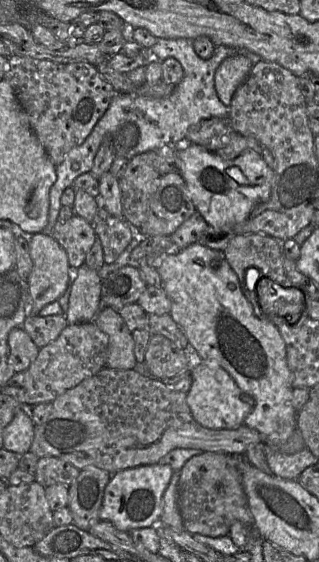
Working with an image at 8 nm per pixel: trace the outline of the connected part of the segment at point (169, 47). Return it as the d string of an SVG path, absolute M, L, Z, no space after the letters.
M158 38L156 44L150 50L153 60L162 62L167 58L176 59L184 71L182 80L175 85L173 92L166 98L149 99L135 94L116 94L113 97L106 113L85 141L81 145L72 148L63 162L55 166L57 179L50 189L48 223L42 233L51 236L62 207L61 196L64 190L72 187L78 176L91 172L96 153L103 140L110 139L115 156L128 160L136 155L154 151L167 145L183 148L184 144L187 143L187 131L191 126L212 117L229 116L229 107L221 102L215 89L214 76L222 61L227 57L236 55L249 58L253 65L262 60L259 55L247 49L225 45L215 46L212 57L204 60L196 54L193 41L188 38Z

